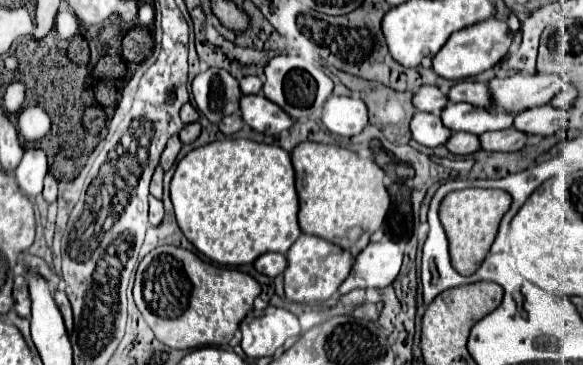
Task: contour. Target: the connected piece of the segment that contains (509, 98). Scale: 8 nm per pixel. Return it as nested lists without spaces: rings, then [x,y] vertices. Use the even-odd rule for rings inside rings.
[[[513,74],[489,80],[493,102],[505,112],[519,112],[543,106],[565,88],[565,80],[557,74]]]

